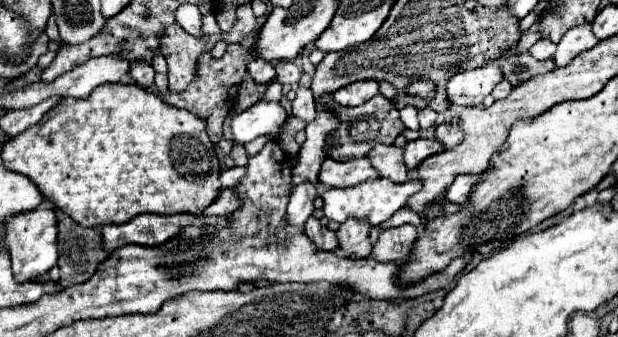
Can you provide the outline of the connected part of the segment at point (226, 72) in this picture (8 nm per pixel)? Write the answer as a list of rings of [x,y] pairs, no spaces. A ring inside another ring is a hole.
[[[230,44],[224,58],[220,58],[220,60],[214,60],[208,52],[204,52],[198,60],[198,74],[196,74],[196,80],[192,82],[192,88],[188,88],[188,92],[180,92],[180,94],[168,92],[164,96],[164,100],[170,106],[186,108],[192,114],[196,114],[198,118],[202,118],[206,122],[206,134],[210,136],[212,144],[218,144],[222,140],[222,122],[224,122],[226,114],[234,108],[238,86],[246,72],[246,64],[252,62],[254,58],[256,56],[240,44]]]

